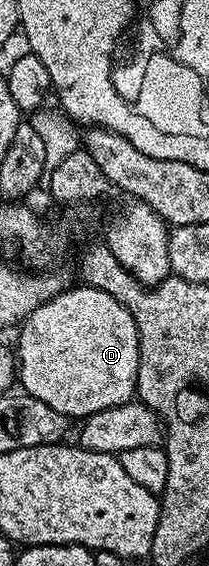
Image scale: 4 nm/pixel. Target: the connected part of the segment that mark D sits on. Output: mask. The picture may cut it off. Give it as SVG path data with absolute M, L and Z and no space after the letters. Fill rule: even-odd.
M71 286L60 292L58 296L53 297L49 302L37 306L37 310L33 310L33 314L29 314L26 320L22 321L19 330L19 348L17 347L18 383L20 385L23 383L22 391L26 395L33 398L41 398L41 402L45 402L45 406L53 406L53 410L57 410L69 418L75 418L75 416L84 418L97 414L98 411L109 410L110 407L129 403L136 395L135 383L137 382L137 370L139 369L139 335L137 334L137 326L135 325L135 319L131 316L131 312L125 306L121 306L121 302L117 302L117 298L113 298L96 288L86 286L74 288L74 286Z

